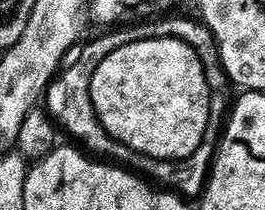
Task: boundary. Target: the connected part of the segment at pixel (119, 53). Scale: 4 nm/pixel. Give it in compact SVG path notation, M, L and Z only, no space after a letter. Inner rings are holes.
M170 35L138 39L113 49L97 65L97 69L93 69L91 78L91 100L101 126L121 145L137 154L157 159L182 160L197 149L209 122L212 90L195 50L185 41L172 39Z

